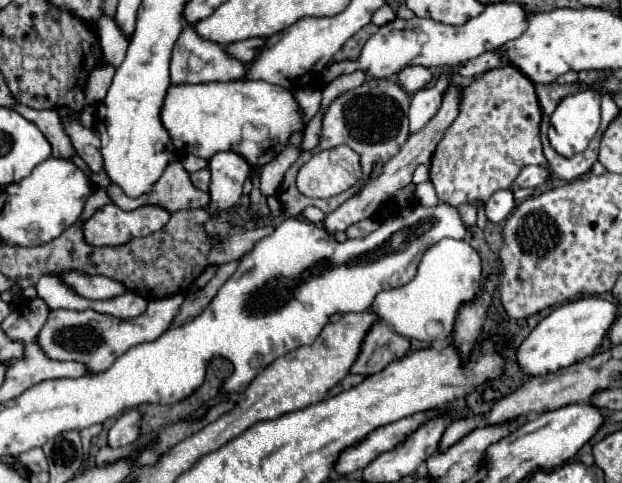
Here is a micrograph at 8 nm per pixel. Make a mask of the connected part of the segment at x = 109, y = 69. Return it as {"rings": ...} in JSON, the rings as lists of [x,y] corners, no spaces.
{"rings":[[[103,62],[103,66],[99,70],[95,70],[95,78],[91,78],[91,90],[87,90],[87,100],[91,104],[99,104],[105,98],[109,86],[111,86],[113,74],[115,74],[115,68],[107,62]]]}

